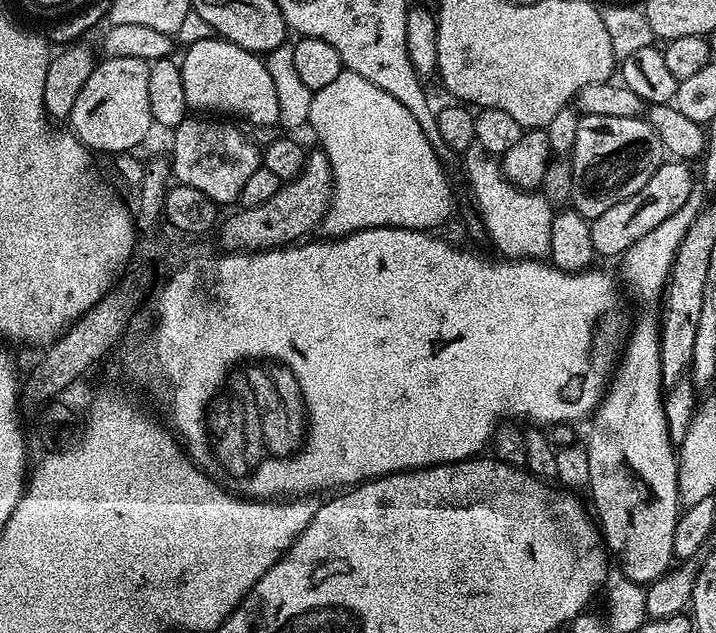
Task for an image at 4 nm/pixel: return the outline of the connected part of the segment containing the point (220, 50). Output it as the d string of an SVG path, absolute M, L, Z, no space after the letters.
M217 36L187 45L184 52L180 73L189 109L238 116L255 127L271 127L279 121L276 88L265 61L257 53Z

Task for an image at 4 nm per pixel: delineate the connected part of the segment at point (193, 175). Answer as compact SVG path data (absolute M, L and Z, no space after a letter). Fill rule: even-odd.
M204 118L208 120L183 120L171 133L172 176L179 183L192 186L202 191L217 206L235 205L242 194L242 186L254 174L254 170L262 167L262 152L253 142L247 131L235 128L220 118Z

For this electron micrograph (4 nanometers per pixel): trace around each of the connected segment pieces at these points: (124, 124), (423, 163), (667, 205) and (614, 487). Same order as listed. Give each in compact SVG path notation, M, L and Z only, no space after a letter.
M109 56L101 59L96 69L86 78L86 86L78 94L74 102L74 110L70 117L70 131L76 139L82 141L93 153L112 152L111 154L128 154L148 136L148 131L154 128L150 114L150 82L149 61L142 58L118 58Z
M330 82L330 86L322 86L322 90L312 94L307 127L312 128L313 134L320 139L319 147L328 156L332 167L332 202L328 212L324 215L322 225L325 237L339 238L367 228L412 228L415 232L436 230L439 224L444 224L451 218L452 184L448 181L449 169L439 160L438 155L434 154L434 149L429 142L426 142L426 137L422 134L422 126L418 126L414 114L410 114L410 110L406 110L406 106L402 106L402 102L394 98L394 94L386 94L386 90L374 86L374 82L369 84L333 84Z
M665 162L659 170L651 176L646 185L625 202L618 202L605 213L591 221L591 241L599 257L613 256L618 258L623 255L630 246L644 234L654 230L655 226L670 218L678 210L682 210L682 204L686 198L690 198L690 190L694 183L694 177L687 163Z
M640 320L637 324L635 321L628 342L615 365L614 375L607 385L604 399L590 420L593 428L586 441L590 458L590 482L587 491L592 492L591 507L607 551L615 559L616 556L620 559L620 564L624 567L623 575L627 579L645 586L660 576L668 575L673 567L674 530L682 511L676 469L678 452L666 426L665 392L666 388L660 378L660 333L657 321Z

